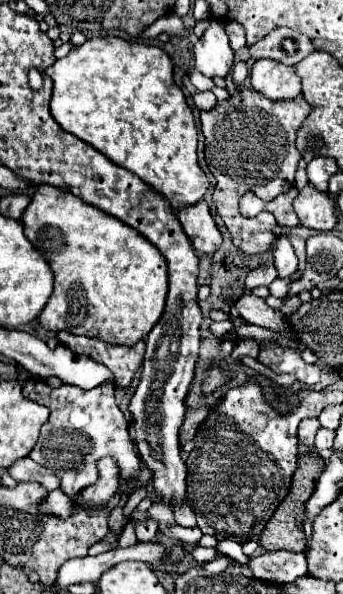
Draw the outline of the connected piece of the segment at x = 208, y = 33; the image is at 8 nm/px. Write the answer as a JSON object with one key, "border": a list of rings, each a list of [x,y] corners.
{"border":[[[210,17],[210,25],[194,45],[196,69],[206,77],[224,77],[234,65],[234,51],[228,45],[224,23]]]}

